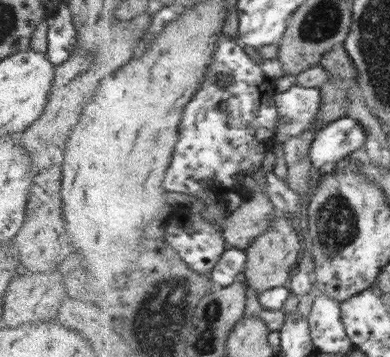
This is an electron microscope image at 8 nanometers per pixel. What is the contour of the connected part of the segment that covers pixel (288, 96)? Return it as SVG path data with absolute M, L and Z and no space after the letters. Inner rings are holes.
M293 84L277 95L278 111L282 123L278 125L278 142L313 131L319 121L320 88L302 87Z

